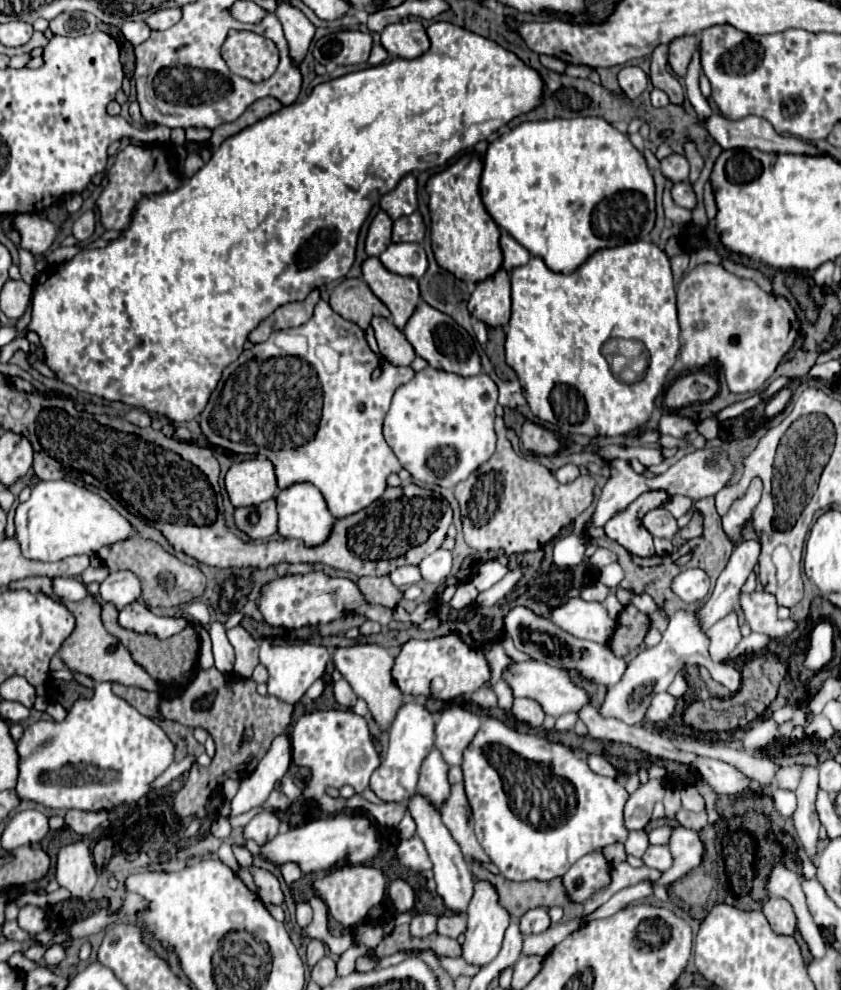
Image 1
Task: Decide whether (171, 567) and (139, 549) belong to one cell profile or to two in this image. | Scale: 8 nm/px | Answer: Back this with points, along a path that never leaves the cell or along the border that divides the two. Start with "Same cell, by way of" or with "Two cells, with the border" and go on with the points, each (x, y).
Same cell, by way of (153, 563)

